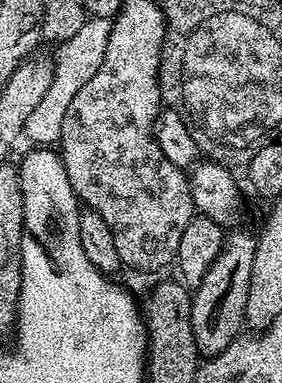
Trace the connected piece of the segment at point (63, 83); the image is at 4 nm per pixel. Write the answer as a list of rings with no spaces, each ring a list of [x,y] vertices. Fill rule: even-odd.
[[[89,17],[74,37],[69,37],[67,43],[58,46],[56,51],[59,52],[53,55],[55,64],[53,81],[49,85],[45,97],[41,97],[37,109],[34,109],[32,115],[25,121],[23,135],[35,142],[32,144],[55,145],[60,142],[61,125],[65,121],[65,113],[69,109],[69,105],[72,104],[73,97],[77,97],[77,93],[81,93],[81,89],[97,73],[97,69],[101,69],[101,65],[105,61],[107,36],[110,34],[111,23],[108,20]]]

